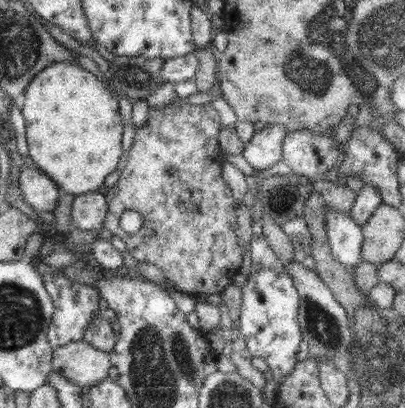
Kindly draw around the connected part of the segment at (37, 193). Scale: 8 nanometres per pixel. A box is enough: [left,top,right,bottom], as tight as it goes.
[18,165,59,212]

